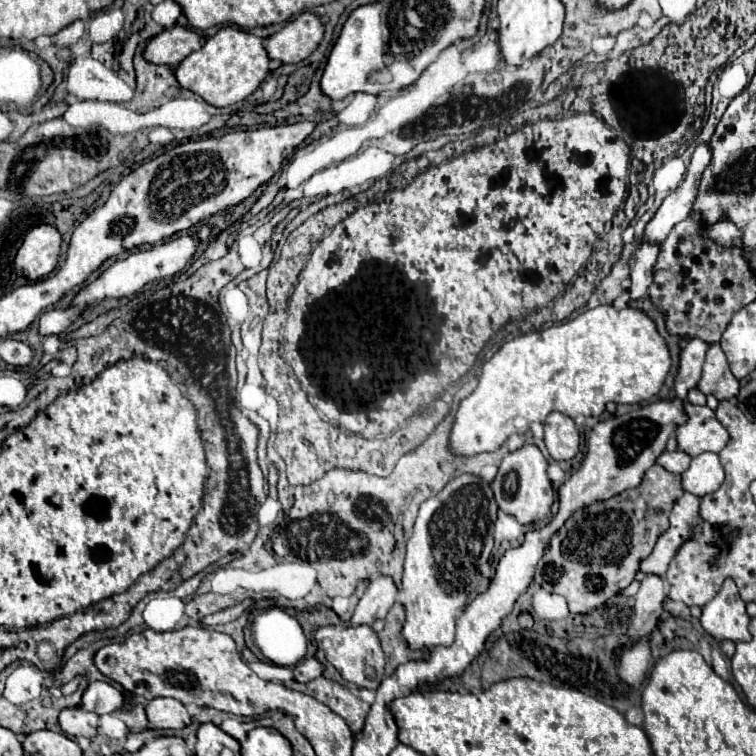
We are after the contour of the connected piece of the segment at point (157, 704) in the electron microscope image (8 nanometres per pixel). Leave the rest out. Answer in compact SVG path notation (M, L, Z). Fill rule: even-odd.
M152 699L146 705L146 715L152 727L156 729L184 729L190 725L192 717L186 707L176 699Z

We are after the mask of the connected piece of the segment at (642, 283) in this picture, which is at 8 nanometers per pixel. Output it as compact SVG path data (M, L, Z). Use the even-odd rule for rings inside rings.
M646 239L638 243L632 261L632 275L630 275L632 285L628 289L632 299L640 299L648 293L648 285L652 285L652 271L658 253L660 253L660 243L650 243Z

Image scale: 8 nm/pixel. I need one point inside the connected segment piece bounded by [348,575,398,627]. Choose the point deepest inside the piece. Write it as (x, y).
(381, 593)

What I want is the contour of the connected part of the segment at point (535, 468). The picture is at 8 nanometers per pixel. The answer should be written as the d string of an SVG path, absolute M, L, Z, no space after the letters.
M524 445L514 453L508 453L500 463L498 475L492 481L492 491L500 511L512 515L522 525L534 525L550 515L550 507L554 503L554 489L546 475L546 459L536 445Z

